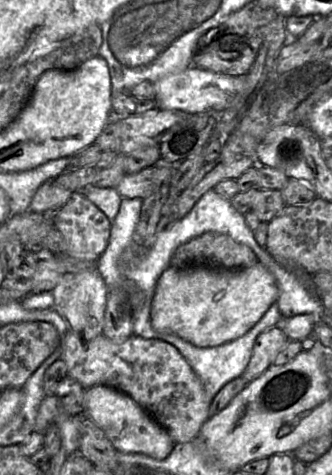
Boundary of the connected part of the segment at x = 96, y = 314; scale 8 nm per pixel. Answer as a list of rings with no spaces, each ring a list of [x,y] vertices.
[[[97,268],[76,275],[65,273],[53,294],[54,308],[65,318],[71,330],[79,333],[85,340],[103,334],[108,286]]]

